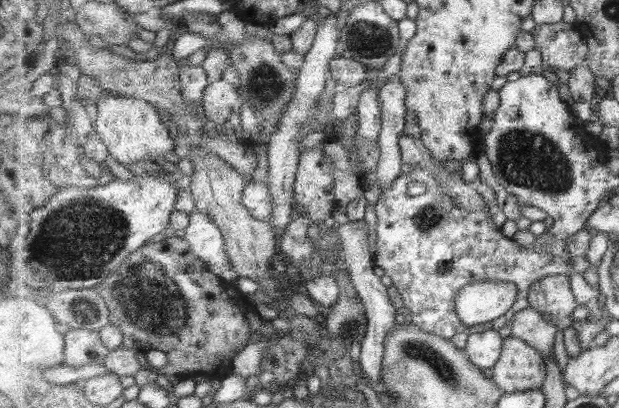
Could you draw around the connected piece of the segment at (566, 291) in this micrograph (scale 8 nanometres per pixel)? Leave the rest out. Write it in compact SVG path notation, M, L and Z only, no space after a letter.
M549 275L535 281L529 289L528 297L531 307L536 308L560 330L576 326L577 323L570 320L579 304L571 286L571 276Z

